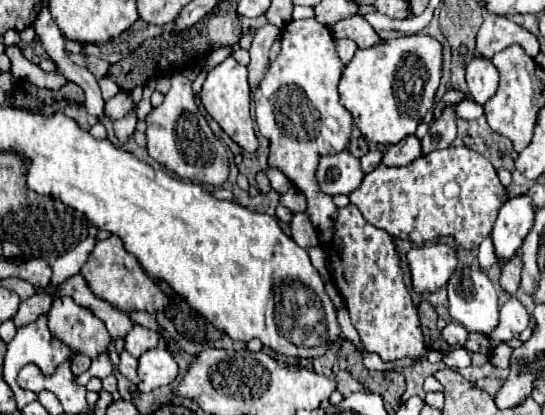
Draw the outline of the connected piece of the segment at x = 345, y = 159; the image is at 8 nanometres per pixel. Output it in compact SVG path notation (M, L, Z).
M347 149L337 155L323 157L317 169L319 187L327 195L351 193L355 187L359 187L359 183L363 183L363 175L365 173L361 169L359 159L353 157Z

